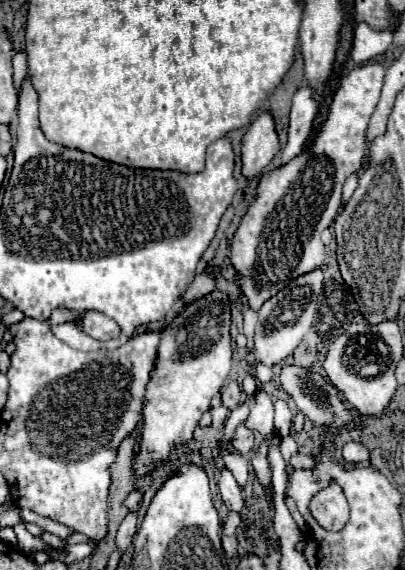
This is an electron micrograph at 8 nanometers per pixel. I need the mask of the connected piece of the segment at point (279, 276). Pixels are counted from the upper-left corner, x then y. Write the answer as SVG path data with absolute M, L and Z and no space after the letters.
M368 61L364 65L358 65L352 69L340 83L340 89L336 91L328 119L324 121L320 133L316 135L314 143L304 149L298 157L292 161L262 173L256 187L256 197L246 209L234 237L230 243L230 261L234 271L242 277L242 293L248 299L248 307L252 311L258 311L270 297L274 297L278 291L282 291L290 281L296 277L322 267L324 263L324 243L320 241L320 233L330 227L338 215L340 209L340 197L342 197L342 185L344 181L356 173L362 167L362 159L366 155L366 131L370 117L376 109L376 103L380 99L380 89L384 83L386 67L382 63Z

